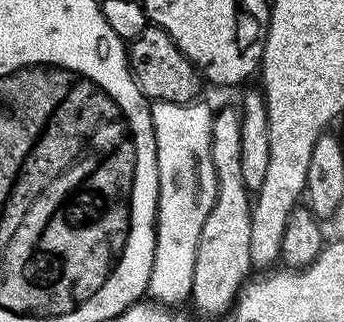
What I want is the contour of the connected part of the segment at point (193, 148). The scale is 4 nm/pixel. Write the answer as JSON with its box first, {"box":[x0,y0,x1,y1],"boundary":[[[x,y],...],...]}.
{"box":[147,101,217,306],"boundary":[[[156,101],[151,107],[157,147],[157,237],[155,258],[147,289],[150,301],[161,306],[181,306],[193,294],[195,254],[199,234],[217,197],[217,175],[211,162],[211,126],[214,109],[202,102],[176,104]]]}

